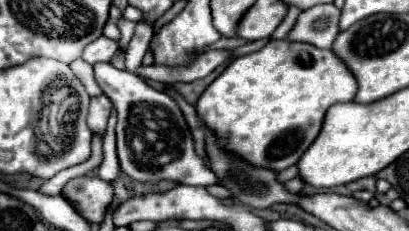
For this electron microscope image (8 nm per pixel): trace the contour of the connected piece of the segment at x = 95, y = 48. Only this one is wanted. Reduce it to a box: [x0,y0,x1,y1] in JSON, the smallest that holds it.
[81,36,119,64]

